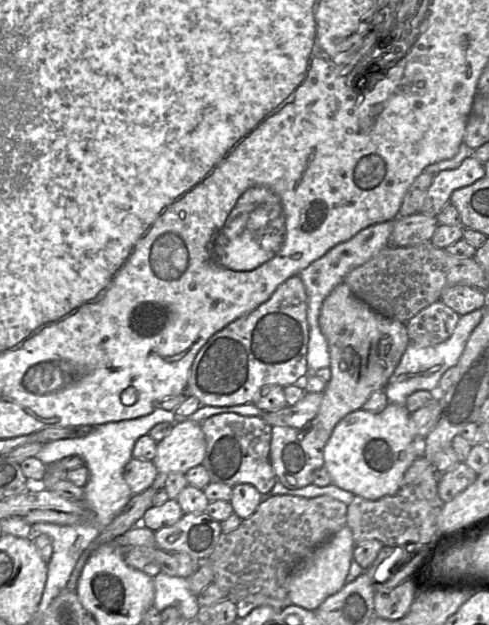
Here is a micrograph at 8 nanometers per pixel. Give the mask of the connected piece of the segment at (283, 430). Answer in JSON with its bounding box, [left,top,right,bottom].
[270,283,410,489]

